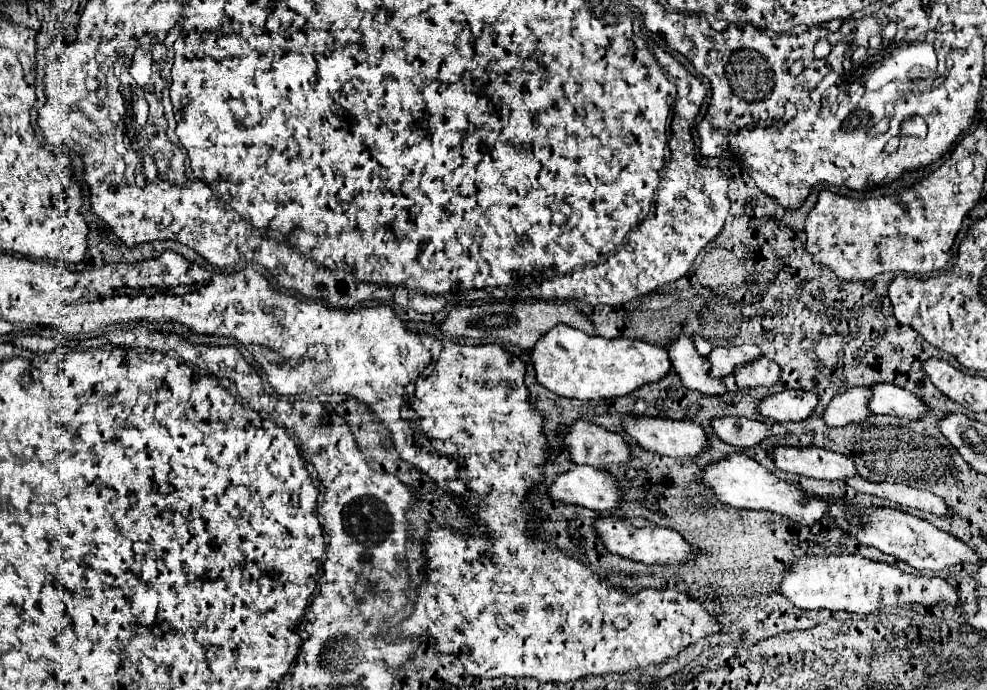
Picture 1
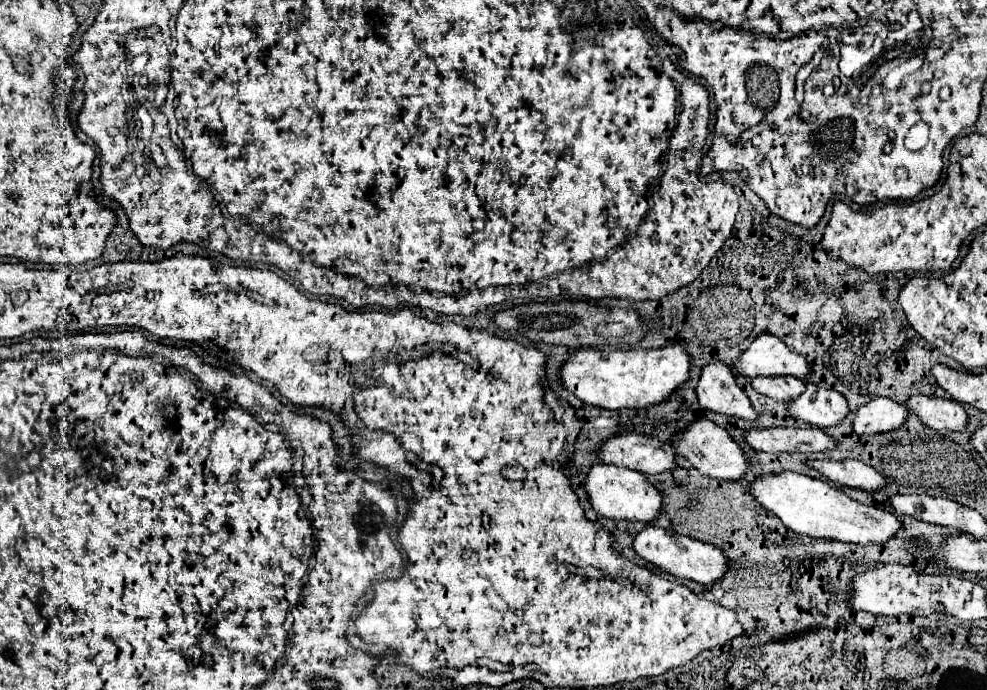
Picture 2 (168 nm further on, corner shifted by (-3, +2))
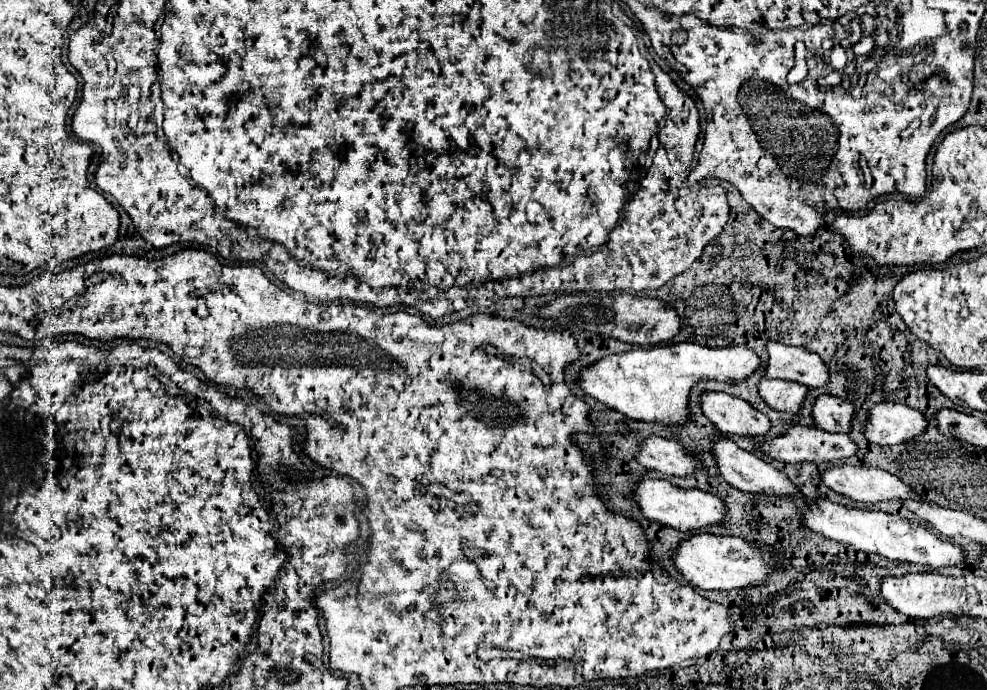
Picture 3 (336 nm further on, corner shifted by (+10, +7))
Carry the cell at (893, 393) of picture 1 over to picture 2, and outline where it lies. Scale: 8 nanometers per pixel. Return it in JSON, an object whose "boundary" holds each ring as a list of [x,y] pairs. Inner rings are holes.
{"boundary":[[[919,394],[907,400],[907,408],[913,410],[925,426],[939,432],[963,432],[969,424],[965,408],[949,398]]]}

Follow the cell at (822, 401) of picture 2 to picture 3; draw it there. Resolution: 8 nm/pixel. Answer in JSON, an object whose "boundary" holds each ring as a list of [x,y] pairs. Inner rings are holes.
{"boundary":[[[820,395],[812,405],[814,425],[830,433],[848,433],[852,415],[852,403],[848,399],[840,399],[834,395]]]}

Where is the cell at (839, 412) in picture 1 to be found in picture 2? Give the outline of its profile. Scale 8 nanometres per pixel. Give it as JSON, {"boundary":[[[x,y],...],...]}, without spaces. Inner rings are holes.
{"boundary":[[[873,398],[869,404],[859,406],[853,420],[853,430],[855,434],[883,434],[901,428],[905,420],[905,406],[889,398]]]}

